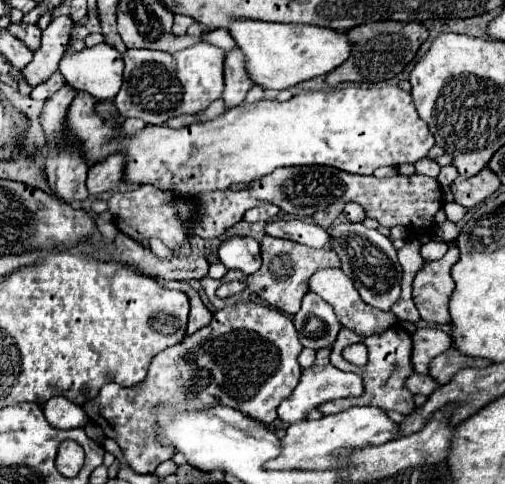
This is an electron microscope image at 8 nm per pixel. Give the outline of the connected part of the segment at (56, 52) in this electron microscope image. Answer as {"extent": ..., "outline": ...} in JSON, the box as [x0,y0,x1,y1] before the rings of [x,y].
{"extent":[21,16,73,88],"outline":[[[59,16],[51,20],[47,30],[43,32],[41,48],[35,52],[31,64],[25,66],[21,72],[31,88],[43,84],[53,72],[57,72],[59,60],[63,58],[69,44],[71,28],[73,28],[73,20],[69,16]]]}

